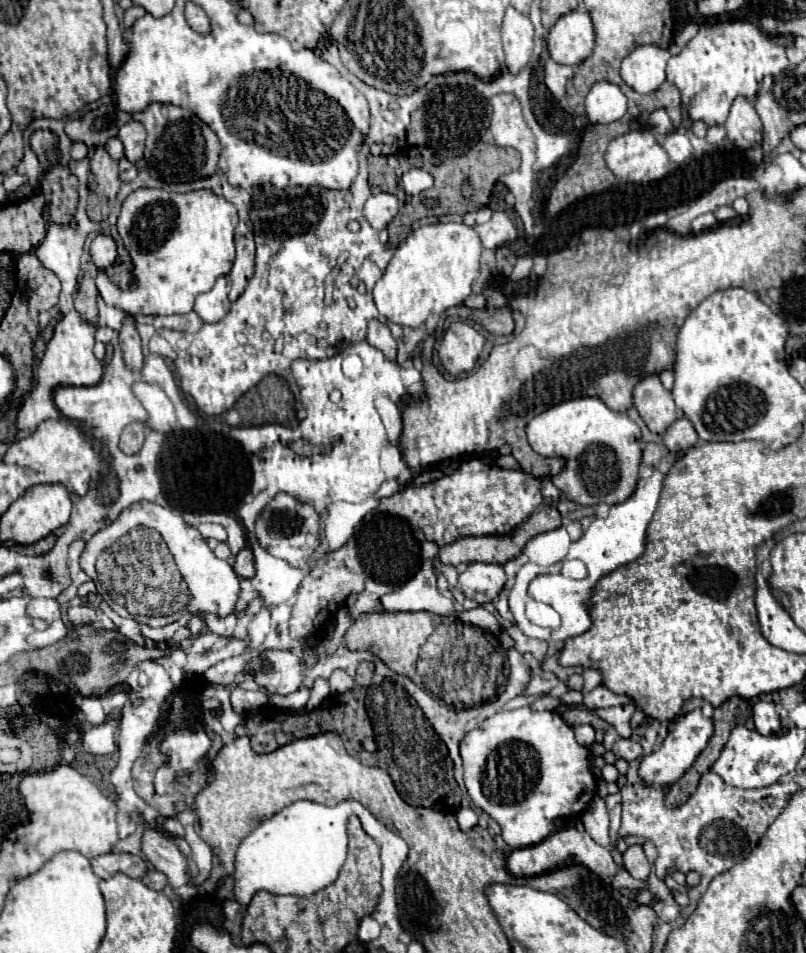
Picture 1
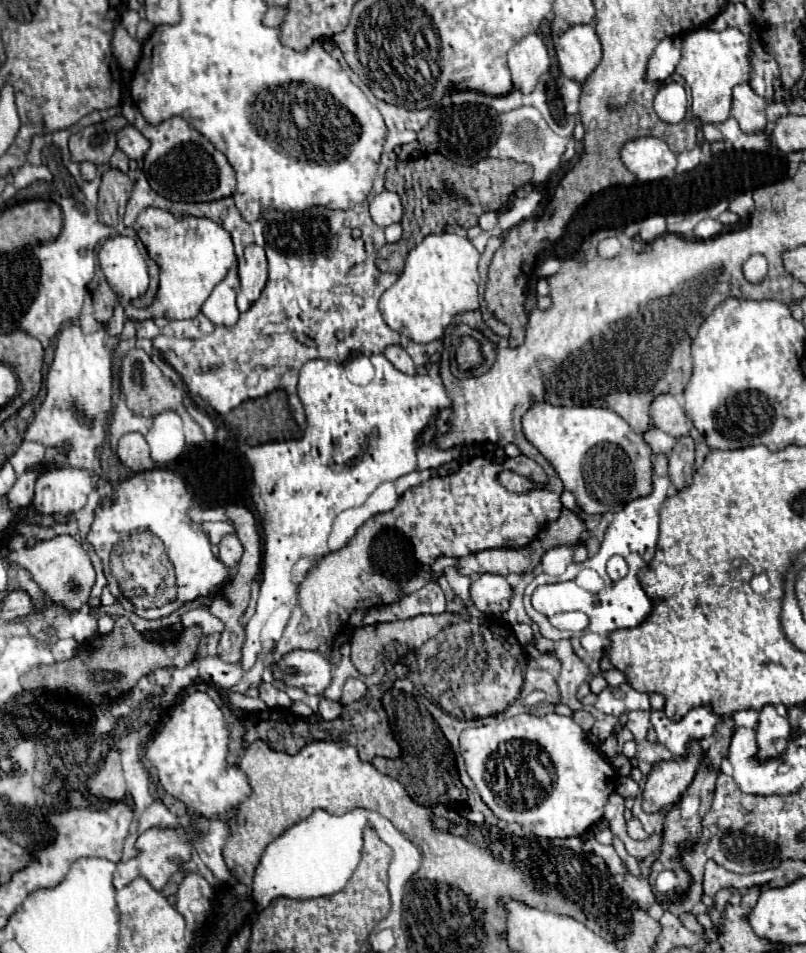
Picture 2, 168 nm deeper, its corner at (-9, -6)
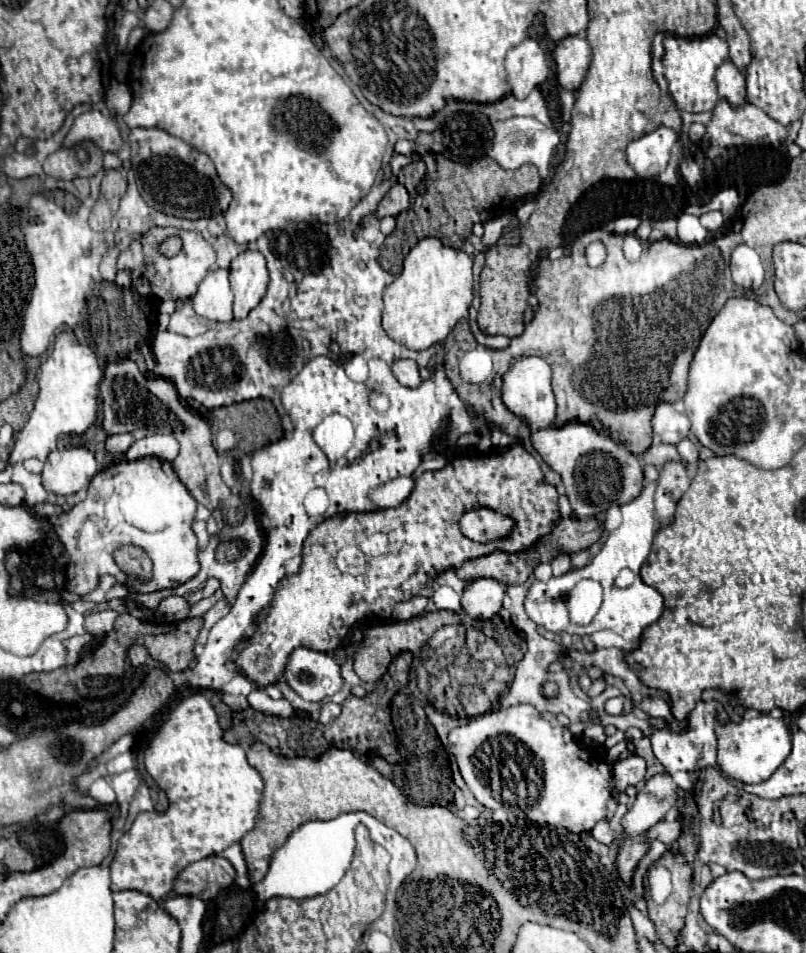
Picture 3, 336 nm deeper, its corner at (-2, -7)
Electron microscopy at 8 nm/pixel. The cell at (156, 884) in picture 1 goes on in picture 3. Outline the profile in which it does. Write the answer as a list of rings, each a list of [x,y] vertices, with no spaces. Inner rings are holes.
[[[219,856],[203,858],[195,864],[189,864],[181,870],[181,874],[175,878],[175,894],[187,894],[187,896],[199,896],[201,900],[211,900],[217,896],[221,888],[225,888],[225,874],[227,874],[227,886],[233,884],[235,870],[233,866]]]

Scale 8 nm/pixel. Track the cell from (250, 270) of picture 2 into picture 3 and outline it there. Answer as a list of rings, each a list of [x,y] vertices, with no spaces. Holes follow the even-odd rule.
[[[245,250],[231,262],[229,282],[235,296],[233,314],[235,318],[245,318],[265,296],[269,274],[265,268],[265,258],[257,250]]]

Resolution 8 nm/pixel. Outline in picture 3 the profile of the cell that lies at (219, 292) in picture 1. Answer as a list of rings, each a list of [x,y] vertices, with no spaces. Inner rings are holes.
[[[213,270],[199,284],[197,294],[191,298],[195,312],[213,322],[231,322],[233,320],[233,294],[229,288],[229,270]]]

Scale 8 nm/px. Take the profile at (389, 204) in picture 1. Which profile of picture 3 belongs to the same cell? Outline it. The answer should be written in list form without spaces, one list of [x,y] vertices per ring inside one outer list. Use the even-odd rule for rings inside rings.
[[[395,184],[379,202],[377,210],[375,210],[375,218],[383,220],[385,216],[397,216],[399,212],[409,208],[409,194],[405,190],[405,186]]]

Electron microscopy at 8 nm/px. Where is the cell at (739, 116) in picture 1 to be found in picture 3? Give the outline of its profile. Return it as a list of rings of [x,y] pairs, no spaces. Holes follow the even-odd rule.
[[[721,64],[717,70],[717,88],[719,96],[729,102],[733,108],[747,104],[745,98],[745,76],[735,68],[735,64]]]

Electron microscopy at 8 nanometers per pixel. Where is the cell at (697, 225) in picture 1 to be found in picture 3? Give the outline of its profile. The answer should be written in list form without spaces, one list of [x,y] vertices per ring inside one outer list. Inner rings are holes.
[[[683,214],[679,218],[679,228],[677,228],[677,238],[683,244],[703,244],[707,240],[707,230],[699,224],[697,216]]]

